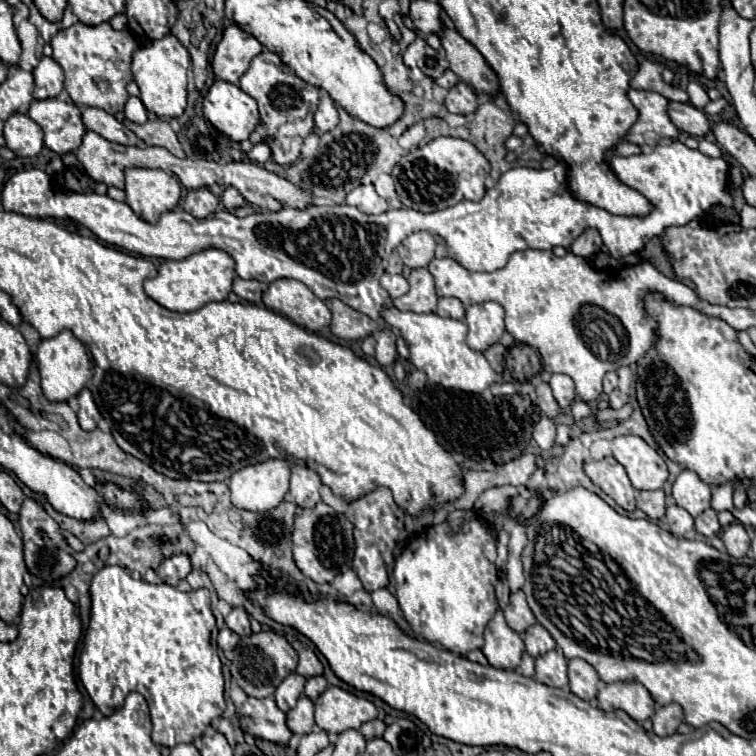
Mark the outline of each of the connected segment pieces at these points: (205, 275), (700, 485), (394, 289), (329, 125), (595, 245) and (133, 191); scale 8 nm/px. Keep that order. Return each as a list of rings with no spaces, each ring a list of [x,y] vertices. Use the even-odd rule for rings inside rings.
[[[208,248],[208,250],[188,256],[184,260],[164,260],[158,268],[158,274],[144,282],[144,290],[152,300],[156,300],[158,304],[162,304],[168,310],[194,312],[208,302],[226,300],[232,290],[234,276],[236,276],[236,272],[234,272],[232,256],[228,256],[222,250]]]
[[[692,470],[682,472],[672,486],[672,496],[676,504],[688,510],[690,516],[698,516],[710,508],[710,492],[712,488],[702,482],[700,476]]]
[[[384,272],[382,278],[380,278],[380,284],[382,288],[388,292],[388,296],[394,300],[394,298],[400,298],[402,294],[408,292],[408,282],[406,278],[400,274],[400,276],[394,276],[394,274],[388,274]]]
[[[324,90],[320,92],[320,106],[318,106],[318,112],[314,116],[314,122],[316,122],[316,128],[322,132],[328,132],[338,124],[336,104]]]
[[[586,228],[574,242],[572,242],[572,252],[576,256],[582,256],[582,258],[590,258],[592,254],[596,254],[602,246],[602,240],[598,236],[598,230],[596,228]]]
[[[126,168],[124,176],[126,176],[126,188],[124,188],[126,202],[144,220],[150,222],[158,220],[162,212],[172,210],[180,200],[180,182],[174,174],[168,174],[158,168]]]

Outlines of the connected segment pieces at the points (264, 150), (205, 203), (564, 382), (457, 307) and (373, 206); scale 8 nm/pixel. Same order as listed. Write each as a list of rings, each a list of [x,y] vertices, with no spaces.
[[[256,144],[256,146],[252,146],[252,150],[248,152],[248,158],[264,164],[264,162],[270,160],[270,148],[268,148],[266,144]]]
[[[198,188],[188,192],[182,208],[186,208],[186,212],[194,212],[194,216],[208,216],[216,212],[218,206],[220,206],[220,200],[208,188]]]
[[[552,374],[550,378],[550,388],[552,388],[552,394],[556,398],[556,402],[560,404],[562,410],[568,410],[570,404],[574,402],[574,382],[570,376],[566,374]]]
[[[438,298],[438,308],[436,314],[442,318],[454,318],[454,320],[464,320],[464,306],[458,298]]]
[[[360,184],[358,188],[354,188],[348,196],[346,196],[346,204],[356,206],[358,210],[366,212],[366,214],[382,214],[386,212],[390,206],[388,202],[376,194],[372,184]]]

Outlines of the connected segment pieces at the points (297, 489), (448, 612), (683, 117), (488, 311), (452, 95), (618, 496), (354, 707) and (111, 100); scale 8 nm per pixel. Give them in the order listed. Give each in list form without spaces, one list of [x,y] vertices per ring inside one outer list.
[[[292,466],[290,496],[300,508],[314,508],[320,502],[320,476],[308,466]]]
[[[472,510],[466,512],[460,530],[456,532],[452,532],[448,522],[442,522],[438,526],[430,526],[426,532],[412,538],[410,544],[404,548],[404,552],[398,556],[392,570],[396,598],[410,628],[426,642],[440,644],[454,654],[466,654],[470,650],[482,648],[484,644],[482,632],[498,608],[494,594],[494,586],[498,582],[498,570],[494,562],[496,562],[496,538],[484,526],[482,518]]]
[[[670,100],[668,102],[668,116],[678,130],[682,130],[694,138],[706,136],[710,132],[708,116],[700,108],[694,108],[692,104],[682,104],[682,102]]]
[[[498,302],[472,304],[466,310],[468,346],[476,352],[488,350],[504,334],[504,308]]]
[[[458,82],[456,86],[452,86],[448,90],[448,96],[444,100],[444,106],[454,112],[454,114],[472,114],[478,108],[478,98],[476,92],[466,84],[466,82]]]
[[[606,456],[602,460],[588,460],[584,464],[586,476],[600,486],[618,506],[632,512],[636,508],[636,490],[630,484],[630,478],[622,464],[614,460],[614,456]]]
[[[328,686],[328,690],[318,696],[314,704],[316,724],[328,734],[340,734],[350,728],[360,728],[360,724],[374,720],[378,714],[374,702],[338,686]]]
[[[76,22],[70,28],[60,30],[50,40],[50,44],[54,48],[52,58],[64,68],[64,88],[74,104],[96,106],[106,110],[108,114],[124,110],[124,104],[128,100],[126,84],[132,80],[132,52],[140,46],[130,30],[114,30],[110,22],[102,22],[98,26]]]

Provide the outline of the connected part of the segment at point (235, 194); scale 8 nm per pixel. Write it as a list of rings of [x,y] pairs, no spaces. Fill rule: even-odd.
[[[228,186],[228,188],[222,192],[220,200],[222,200],[222,204],[224,204],[226,210],[234,210],[234,208],[246,204],[246,200],[242,198],[242,194],[240,194],[236,188],[232,188],[232,186]]]

